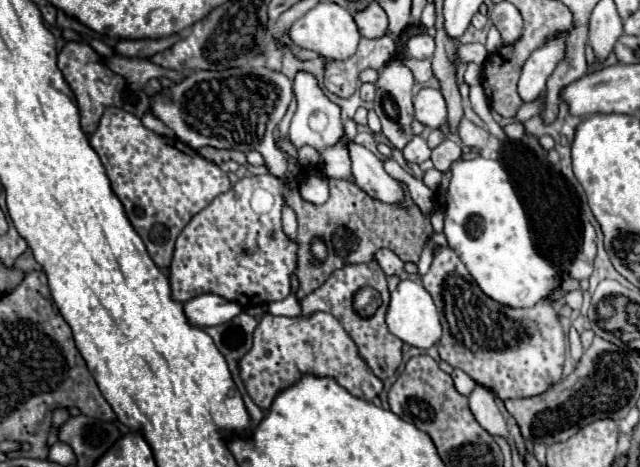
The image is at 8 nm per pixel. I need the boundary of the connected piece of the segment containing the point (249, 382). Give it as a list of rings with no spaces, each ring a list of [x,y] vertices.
[[[324,311],[296,317],[266,313],[254,329],[252,349],[240,359],[240,377],[248,395],[266,411],[272,405],[276,393],[298,381],[304,371],[334,377],[352,395],[368,401],[372,401],[384,387],[382,381],[370,371],[368,363],[360,357],[356,343],[342,329],[334,315]]]

